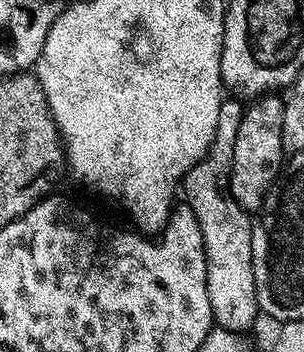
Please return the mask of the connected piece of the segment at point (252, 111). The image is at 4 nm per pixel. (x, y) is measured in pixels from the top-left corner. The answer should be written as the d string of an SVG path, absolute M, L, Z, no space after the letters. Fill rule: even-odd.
M264 93L243 107L243 115L239 118L233 141L233 161L227 185L231 196L243 211L255 213L262 207L267 188L284 155L283 100L278 94Z

